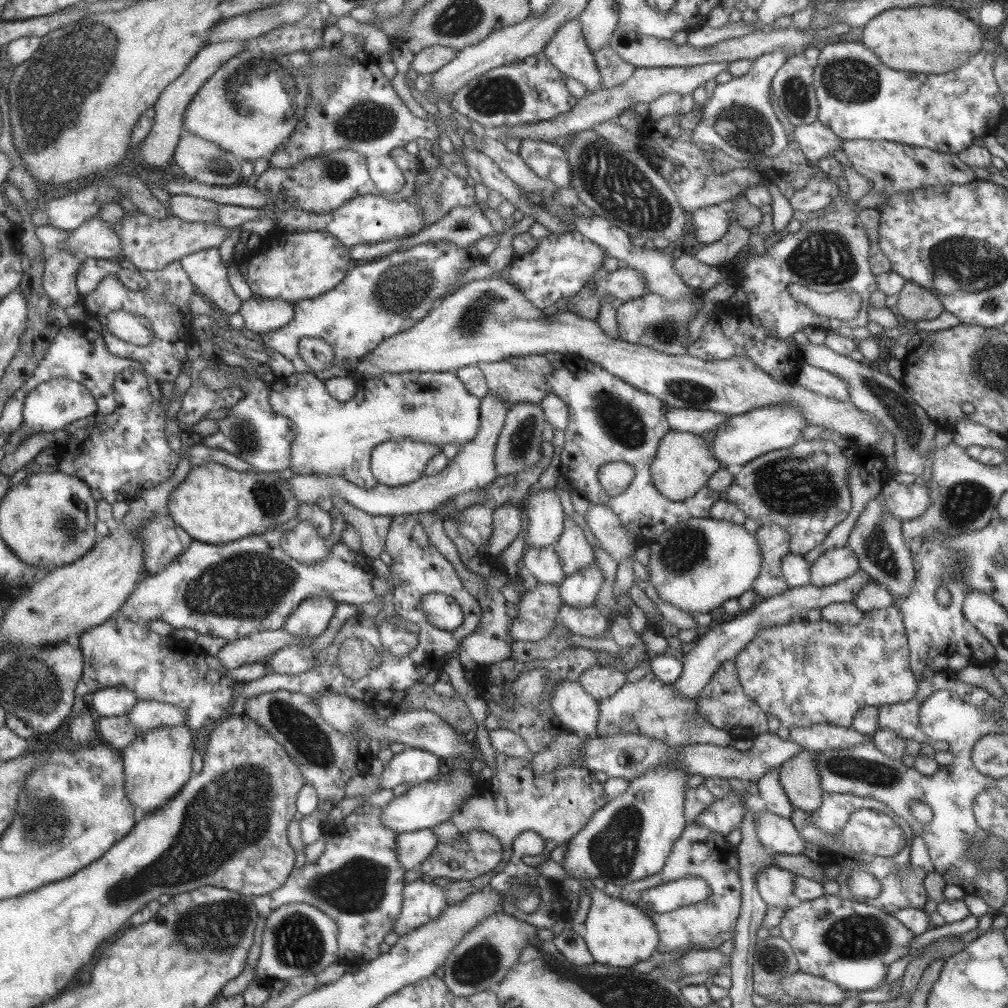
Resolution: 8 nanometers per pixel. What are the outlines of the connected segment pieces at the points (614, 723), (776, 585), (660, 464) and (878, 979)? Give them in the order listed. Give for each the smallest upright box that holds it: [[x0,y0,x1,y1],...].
[[598,670,733,746],[752,524,790,598],[651,429,720,502],[778,894,915,993]]

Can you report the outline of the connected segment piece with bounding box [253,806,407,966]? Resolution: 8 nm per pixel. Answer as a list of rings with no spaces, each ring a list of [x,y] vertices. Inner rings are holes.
[[[359,807],[331,832],[332,840],[312,864],[293,868],[288,880],[278,889],[253,897],[259,917],[268,919],[276,908],[304,902],[322,910],[336,922],[339,960],[348,966],[359,966],[380,954],[384,936],[393,932],[404,900],[404,873],[396,855],[398,834],[387,830],[380,821],[382,809]]]

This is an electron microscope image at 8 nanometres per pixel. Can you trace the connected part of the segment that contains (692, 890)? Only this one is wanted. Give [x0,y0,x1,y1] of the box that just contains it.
[640,876,709,913]

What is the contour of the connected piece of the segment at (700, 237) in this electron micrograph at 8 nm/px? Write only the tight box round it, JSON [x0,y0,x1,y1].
[692,205,730,246]

